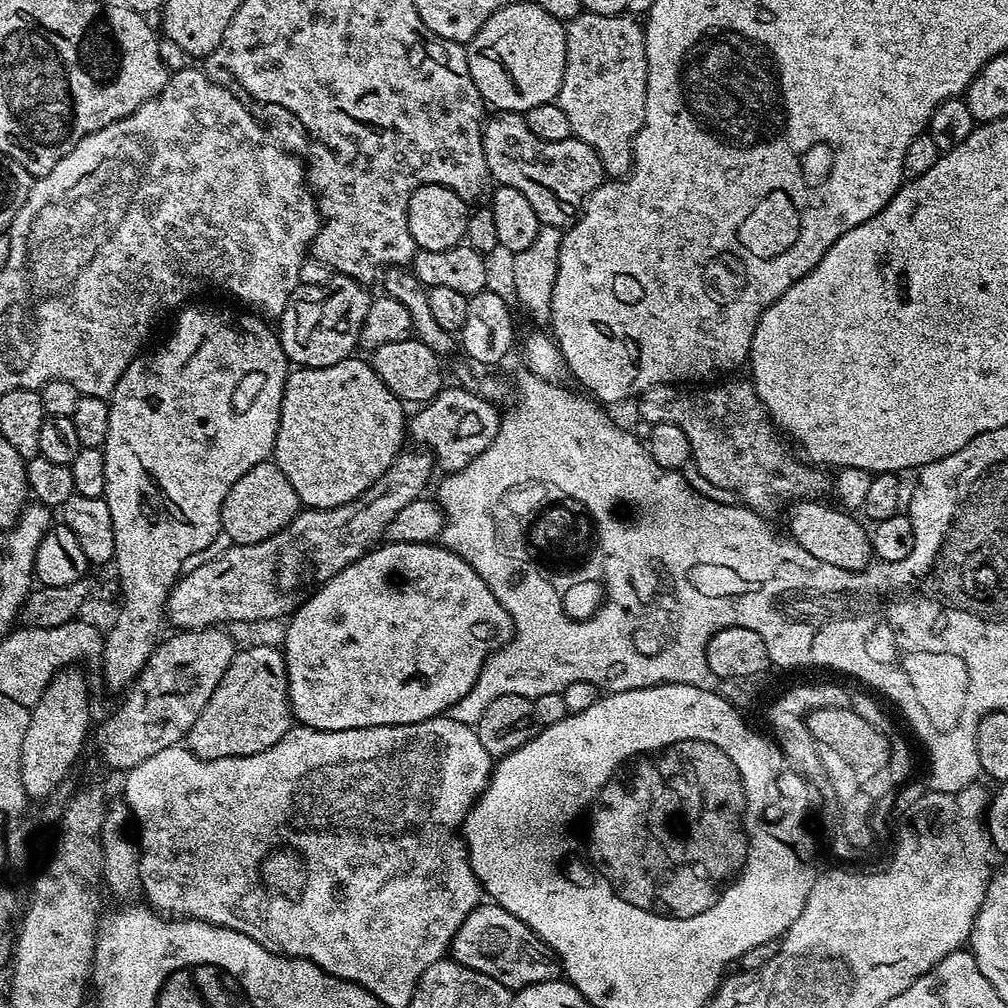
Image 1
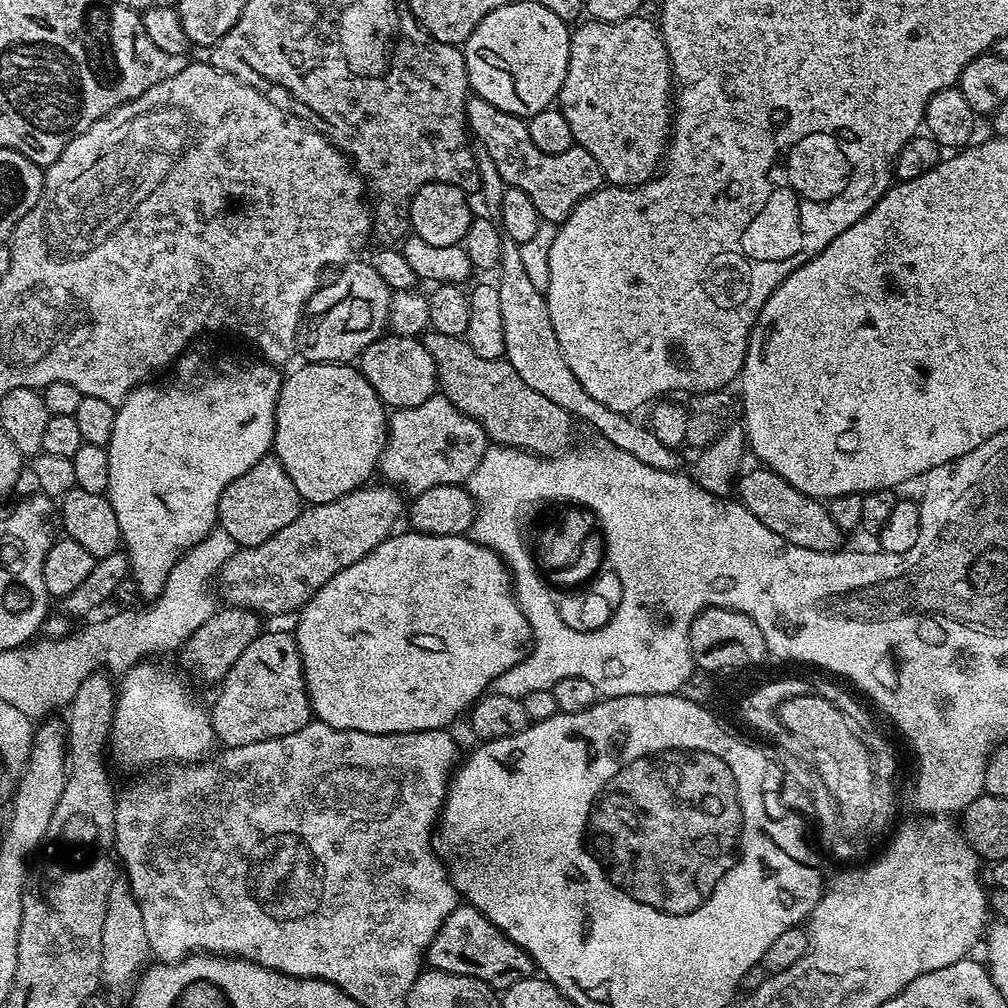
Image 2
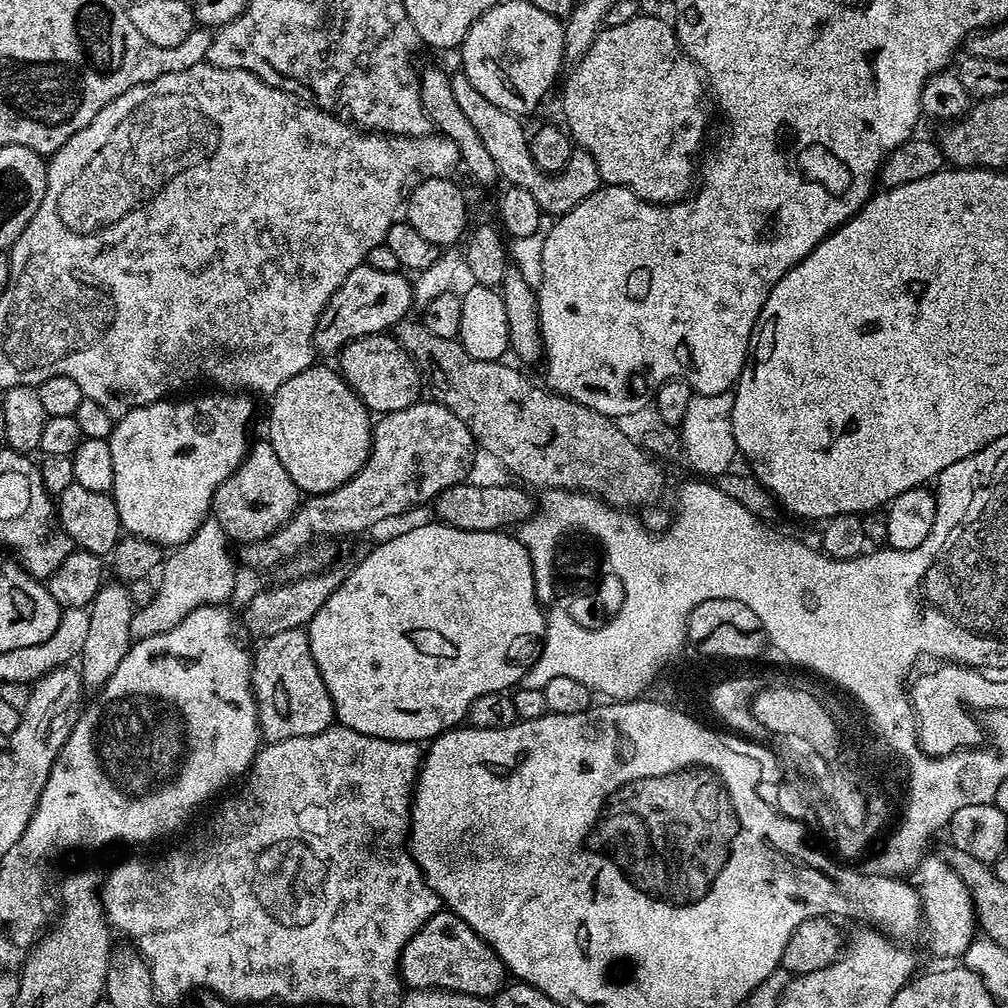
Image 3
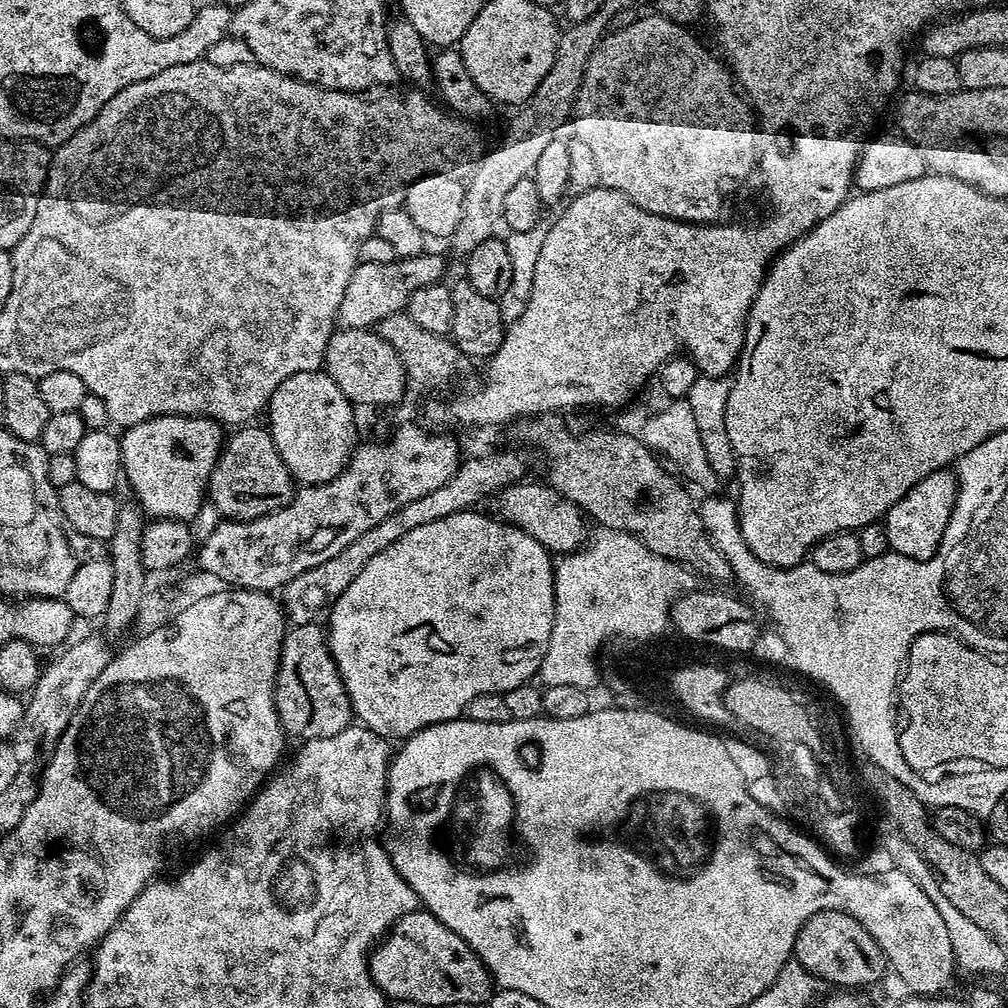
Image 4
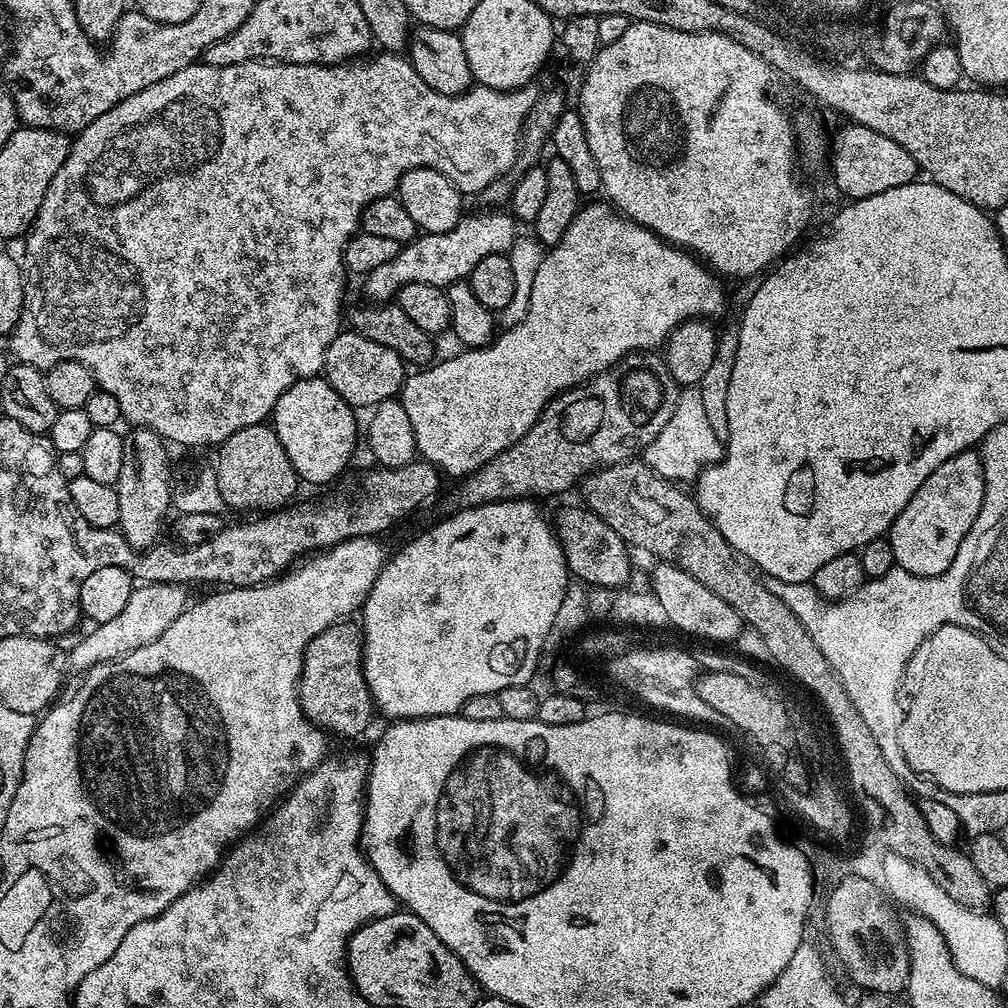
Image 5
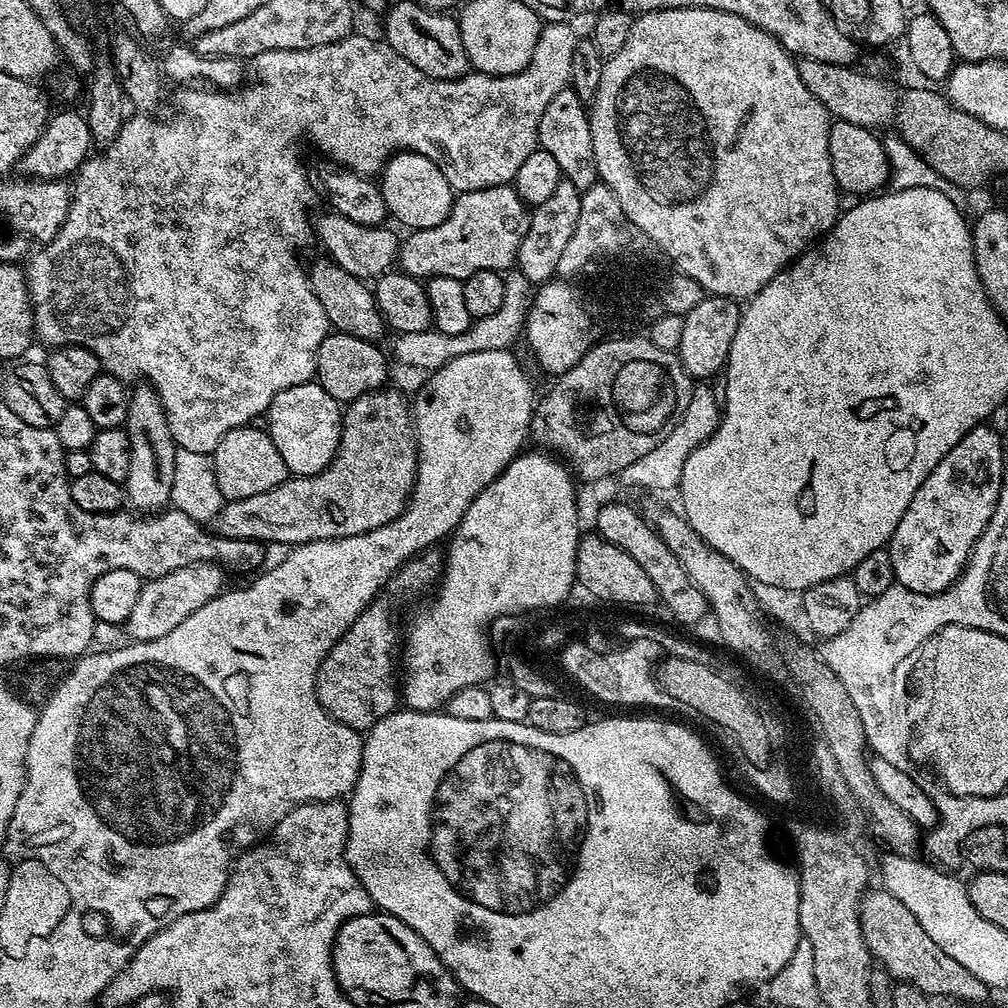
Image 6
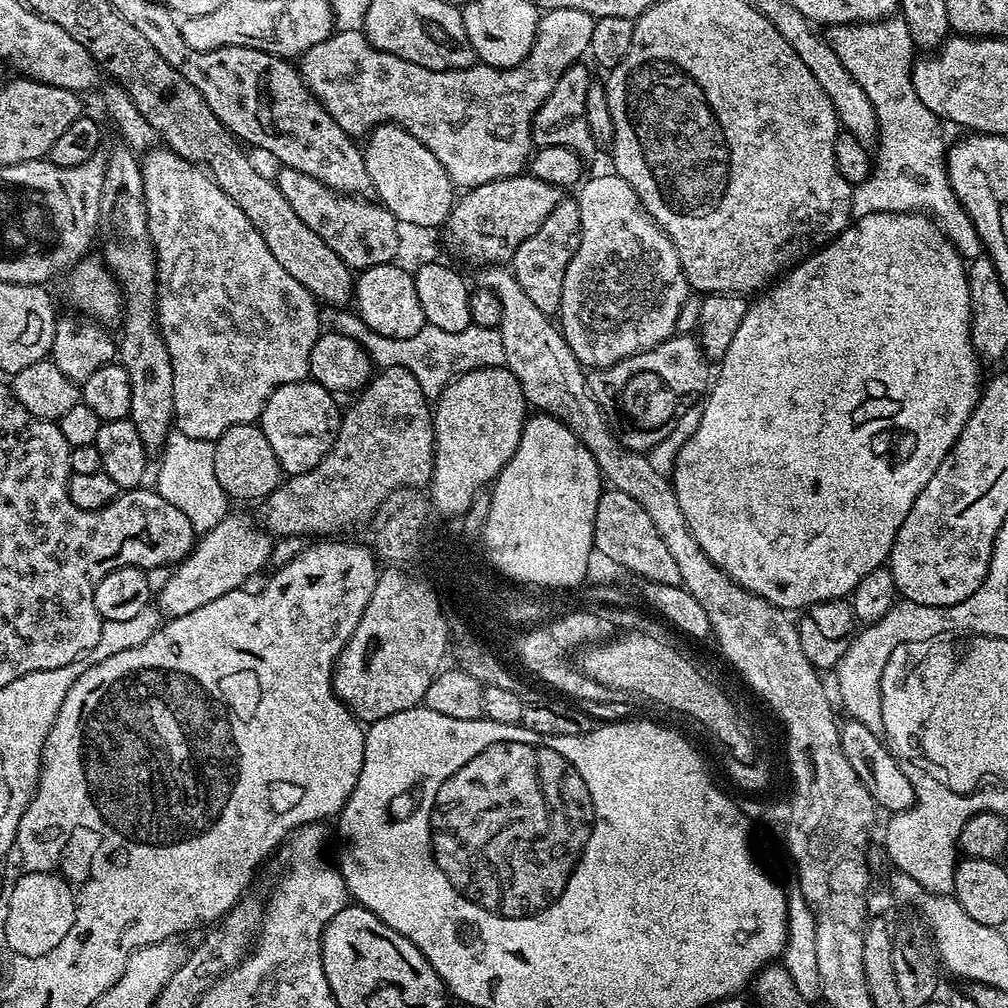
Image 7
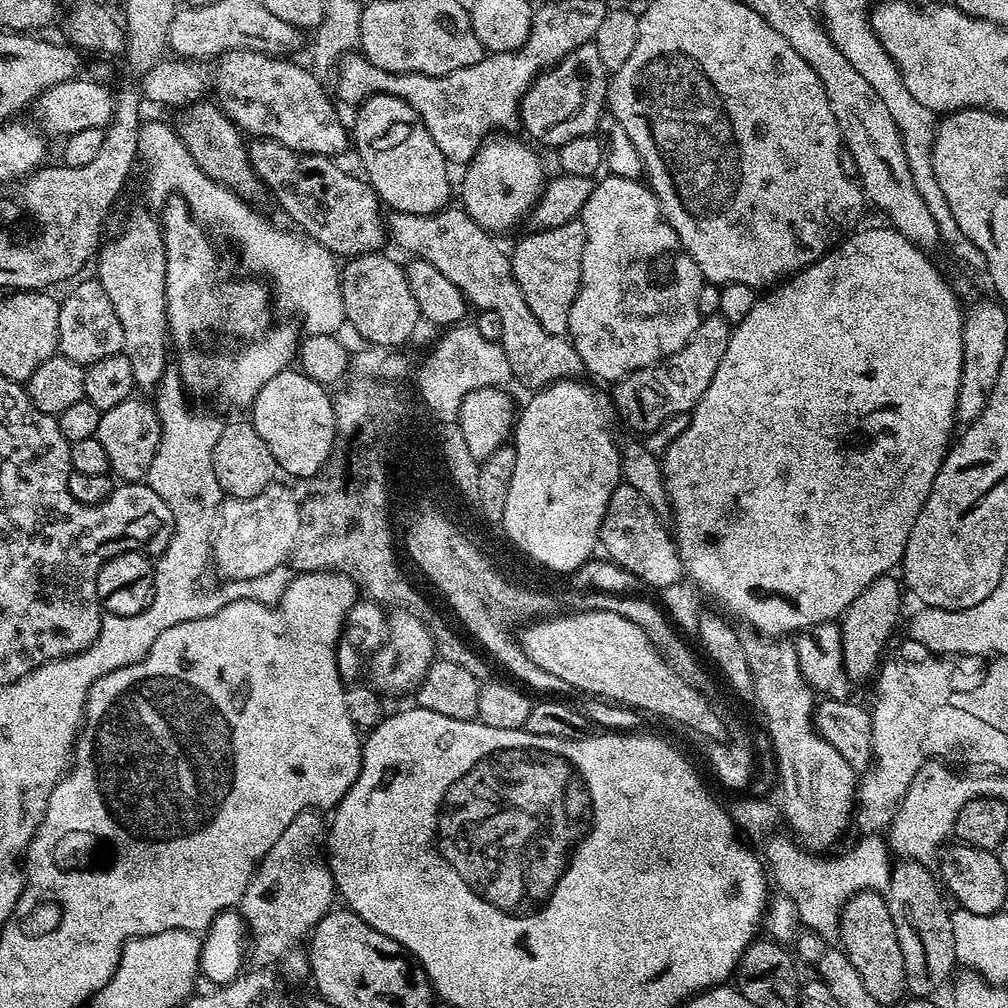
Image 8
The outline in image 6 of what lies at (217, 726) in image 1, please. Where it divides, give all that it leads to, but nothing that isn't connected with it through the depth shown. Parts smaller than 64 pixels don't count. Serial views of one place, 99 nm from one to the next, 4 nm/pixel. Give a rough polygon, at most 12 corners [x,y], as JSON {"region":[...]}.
{"region":[[377,598],[326,654],[320,705],[361,734],[397,711],[396,624]]}

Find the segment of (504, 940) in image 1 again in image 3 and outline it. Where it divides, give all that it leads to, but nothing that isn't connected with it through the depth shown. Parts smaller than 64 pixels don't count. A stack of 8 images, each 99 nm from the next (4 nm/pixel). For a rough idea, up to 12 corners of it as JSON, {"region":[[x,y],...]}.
{"region":[[436,912],[406,942],[409,989],[495,997],[498,954],[462,918]]}

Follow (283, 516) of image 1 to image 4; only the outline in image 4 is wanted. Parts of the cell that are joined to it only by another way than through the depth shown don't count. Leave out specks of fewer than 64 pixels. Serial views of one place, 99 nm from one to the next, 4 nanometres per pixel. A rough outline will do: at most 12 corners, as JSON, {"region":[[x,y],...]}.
{"region":[[267,427],[227,437],[207,499],[225,520],[291,502],[294,481]]}

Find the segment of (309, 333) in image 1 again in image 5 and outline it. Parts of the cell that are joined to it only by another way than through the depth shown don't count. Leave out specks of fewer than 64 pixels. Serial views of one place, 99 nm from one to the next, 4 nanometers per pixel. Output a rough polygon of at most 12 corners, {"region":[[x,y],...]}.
{"region":[[507,211],[461,215],[363,277],[372,302],[402,286],[447,289],[518,239]]}

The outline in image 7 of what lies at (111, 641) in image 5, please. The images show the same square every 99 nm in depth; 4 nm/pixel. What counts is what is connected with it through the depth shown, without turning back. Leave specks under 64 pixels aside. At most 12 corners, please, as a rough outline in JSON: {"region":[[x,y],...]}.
{"region":[[223,516],[161,588],[159,611],[190,614],[243,589],[273,537]]}

